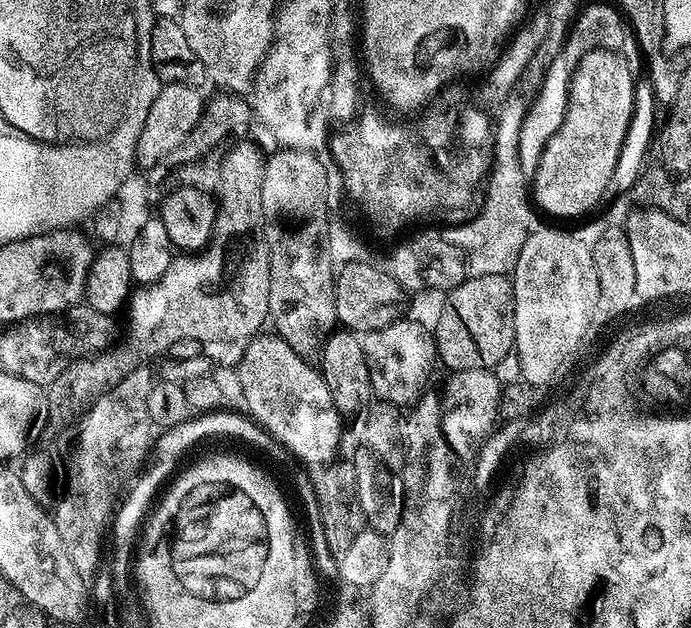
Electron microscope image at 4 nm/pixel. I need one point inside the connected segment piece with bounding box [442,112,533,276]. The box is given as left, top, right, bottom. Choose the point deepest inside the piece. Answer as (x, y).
(491, 241)

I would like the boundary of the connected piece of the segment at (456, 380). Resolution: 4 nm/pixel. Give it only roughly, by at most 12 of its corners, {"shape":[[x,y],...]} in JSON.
{"shape":[[453,371],[440,425],[461,461],[496,431],[495,371]]}

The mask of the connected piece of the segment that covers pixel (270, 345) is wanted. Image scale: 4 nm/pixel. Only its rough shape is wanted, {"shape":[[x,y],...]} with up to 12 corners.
{"shape":[[283,338],[238,363],[247,414],[305,465],[340,444],[324,377]]}

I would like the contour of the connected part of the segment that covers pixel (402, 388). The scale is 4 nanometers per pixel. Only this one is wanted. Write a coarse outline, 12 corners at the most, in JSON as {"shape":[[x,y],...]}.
{"shape":[[402,318],[360,336],[377,401],[415,405],[436,338]]}

